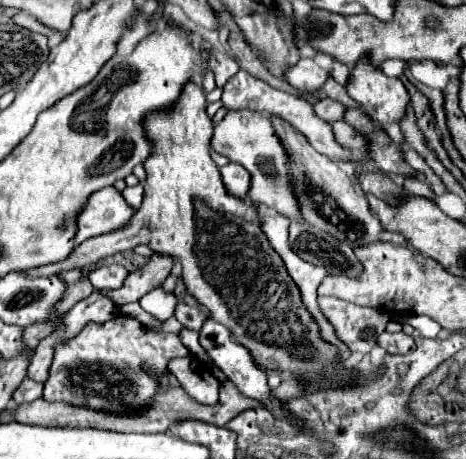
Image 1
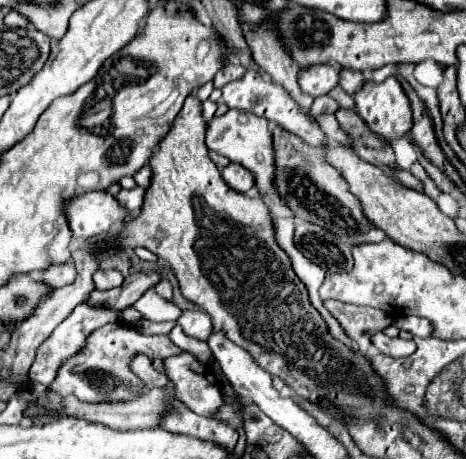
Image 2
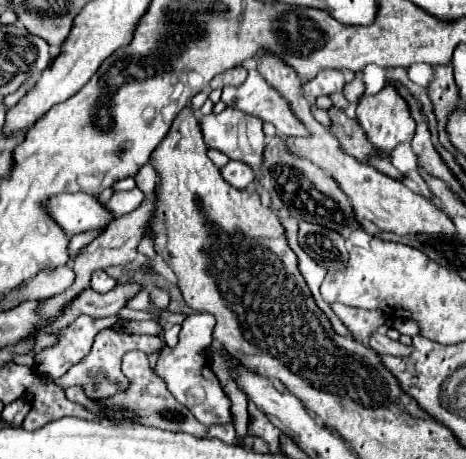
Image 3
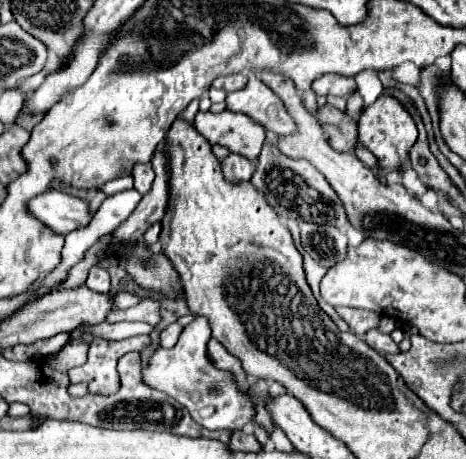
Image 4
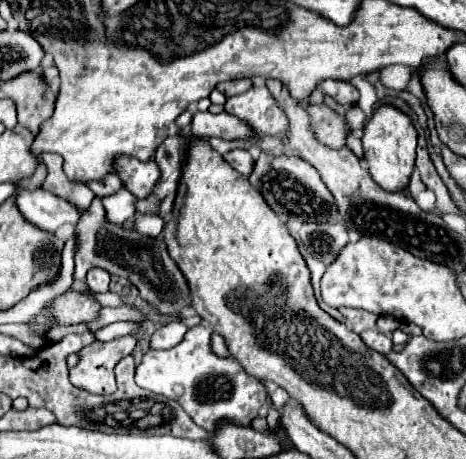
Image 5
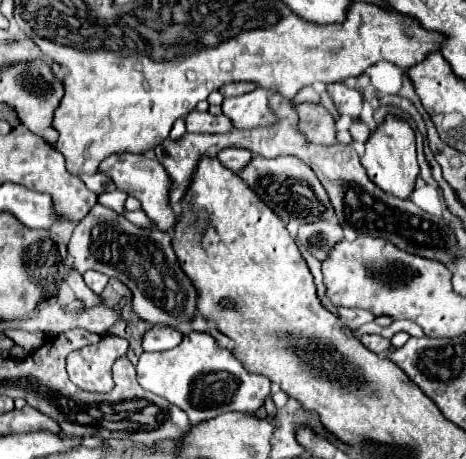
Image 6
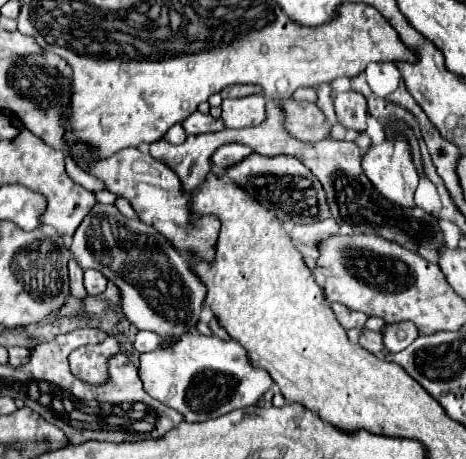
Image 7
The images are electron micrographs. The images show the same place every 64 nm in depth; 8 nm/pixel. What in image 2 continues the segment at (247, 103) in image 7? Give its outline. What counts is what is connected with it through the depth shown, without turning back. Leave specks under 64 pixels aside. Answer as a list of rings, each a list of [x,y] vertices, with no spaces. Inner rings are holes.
[[[248,70],[242,78],[226,84],[222,88],[222,102],[228,106],[228,108],[236,108],[236,110],[244,110],[244,112],[252,112],[256,116],[264,116],[272,122],[276,122],[278,126],[282,126],[284,130],[300,136],[304,142],[308,142],[310,146],[316,146],[316,148],[322,148],[324,144],[328,144],[326,140],[326,134],[322,132],[320,124],[316,118],[312,118],[308,112],[304,112],[300,108],[300,104],[296,104],[296,100],[292,100],[292,96],[280,86],[280,84],[274,84],[272,80],[256,74],[254,70]]]

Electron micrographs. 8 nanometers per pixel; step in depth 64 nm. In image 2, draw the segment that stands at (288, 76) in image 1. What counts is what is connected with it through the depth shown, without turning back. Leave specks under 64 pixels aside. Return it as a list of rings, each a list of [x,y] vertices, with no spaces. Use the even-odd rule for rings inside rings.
[[[316,64],[308,68],[300,68],[298,72],[298,84],[300,88],[310,96],[322,96],[332,86],[338,84],[338,70],[330,68],[326,64]]]

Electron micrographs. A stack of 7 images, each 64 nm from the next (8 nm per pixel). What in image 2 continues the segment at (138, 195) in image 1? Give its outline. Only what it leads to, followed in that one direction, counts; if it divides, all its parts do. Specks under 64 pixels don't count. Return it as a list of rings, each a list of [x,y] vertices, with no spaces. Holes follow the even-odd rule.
[[[136,186],[136,188],[132,188],[132,190],[120,190],[120,194],[118,194],[116,198],[120,200],[120,204],[124,204],[124,206],[130,210],[130,214],[136,214],[136,212],[140,210],[140,206],[142,206],[144,188]]]

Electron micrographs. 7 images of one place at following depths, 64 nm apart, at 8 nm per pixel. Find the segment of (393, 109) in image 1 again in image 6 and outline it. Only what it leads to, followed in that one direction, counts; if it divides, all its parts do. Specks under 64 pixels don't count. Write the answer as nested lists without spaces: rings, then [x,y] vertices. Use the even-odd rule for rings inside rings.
[[[388,114],[384,122],[370,134],[366,140],[364,156],[360,158],[362,166],[366,168],[370,180],[382,188],[384,192],[398,196],[398,198],[408,198],[414,190],[414,182],[418,176],[418,164],[416,164],[416,134],[410,128],[410,124],[398,116]]]

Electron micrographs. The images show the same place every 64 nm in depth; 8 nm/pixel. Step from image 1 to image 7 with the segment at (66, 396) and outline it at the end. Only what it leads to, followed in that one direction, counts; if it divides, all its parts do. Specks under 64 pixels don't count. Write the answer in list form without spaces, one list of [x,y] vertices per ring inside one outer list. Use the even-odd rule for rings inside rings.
[[[108,336],[104,342],[94,346],[82,346],[68,356],[70,372],[90,386],[102,386],[108,380],[108,360],[118,352],[120,344],[114,336]]]

